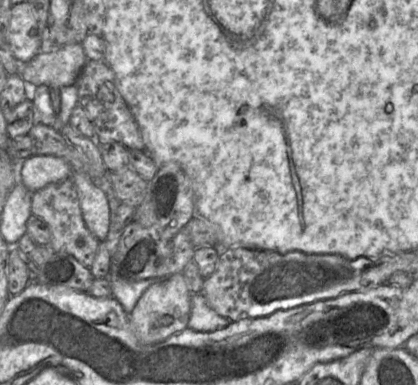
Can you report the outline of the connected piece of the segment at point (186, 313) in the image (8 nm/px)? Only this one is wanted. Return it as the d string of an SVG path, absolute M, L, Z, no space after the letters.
M182 272L169 275L150 285L129 315L132 329L139 341L146 345L157 344L186 329L190 316L191 295Z

